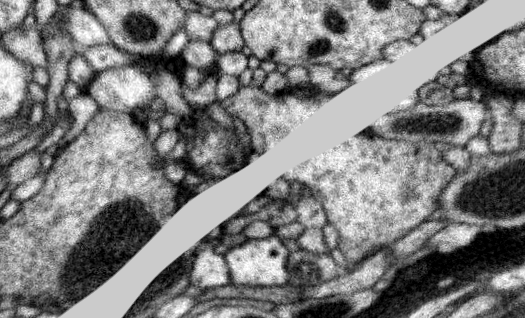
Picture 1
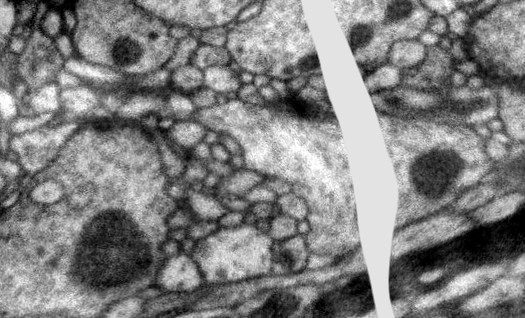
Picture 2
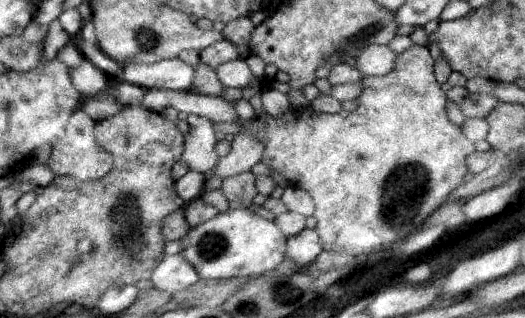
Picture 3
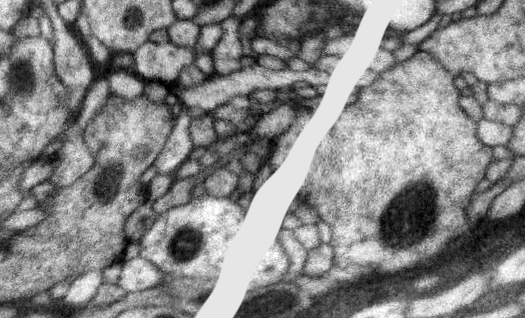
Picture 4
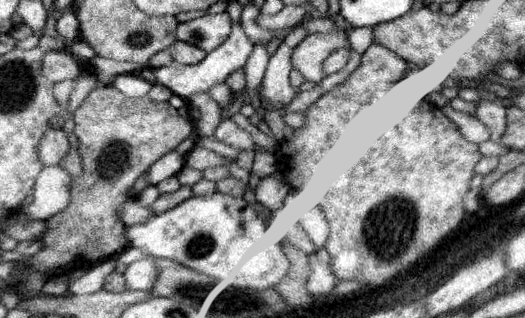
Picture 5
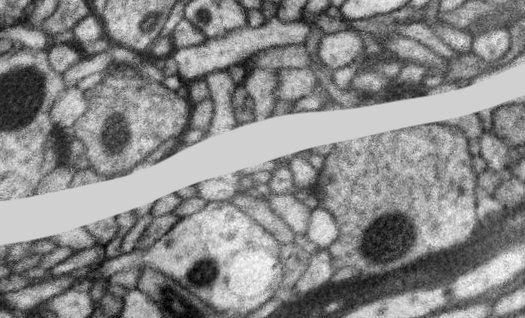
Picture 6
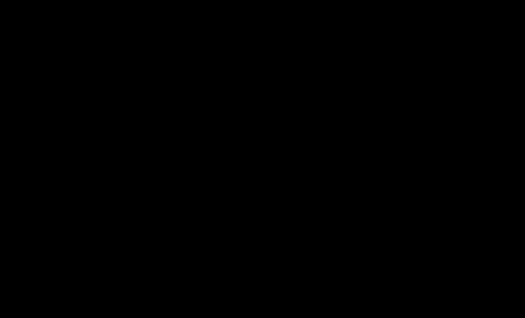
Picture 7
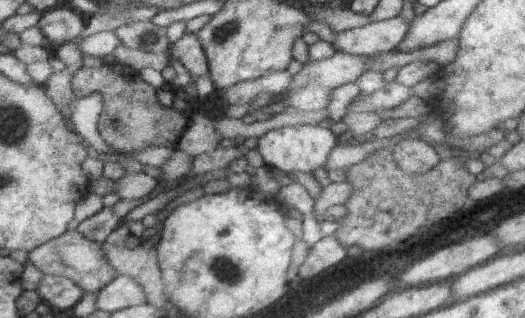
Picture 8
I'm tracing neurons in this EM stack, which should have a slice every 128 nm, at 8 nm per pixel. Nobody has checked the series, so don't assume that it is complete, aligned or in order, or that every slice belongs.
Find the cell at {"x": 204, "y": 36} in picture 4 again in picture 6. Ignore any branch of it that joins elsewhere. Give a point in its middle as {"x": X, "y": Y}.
{"x": 191, "y": 63}

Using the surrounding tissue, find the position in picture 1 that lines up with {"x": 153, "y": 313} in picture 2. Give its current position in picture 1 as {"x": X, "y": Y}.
{"x": 175, "y": 311}

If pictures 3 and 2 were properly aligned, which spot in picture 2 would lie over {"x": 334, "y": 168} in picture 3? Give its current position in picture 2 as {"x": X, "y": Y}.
{"x": 321, "y": 171}

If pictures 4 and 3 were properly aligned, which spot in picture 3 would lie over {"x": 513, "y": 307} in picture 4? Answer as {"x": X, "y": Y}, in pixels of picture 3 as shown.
{"x": 493, "y": 291}

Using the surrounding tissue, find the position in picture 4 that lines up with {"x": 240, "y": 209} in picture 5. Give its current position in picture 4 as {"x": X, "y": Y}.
{"x": 227, "y": 210}

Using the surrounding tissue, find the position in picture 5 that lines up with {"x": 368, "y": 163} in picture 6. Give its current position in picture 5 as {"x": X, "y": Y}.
{"x": 369, "y": 158}

